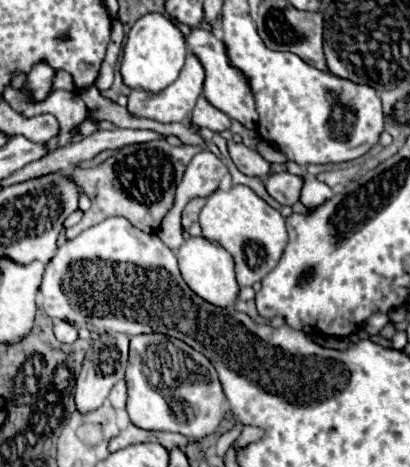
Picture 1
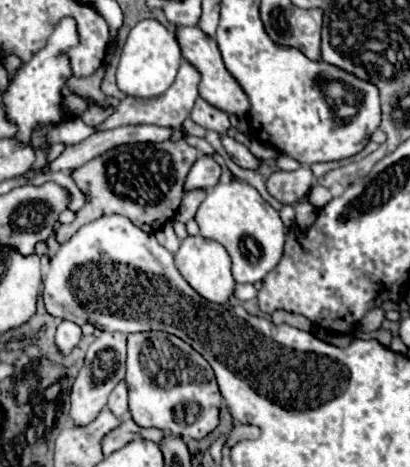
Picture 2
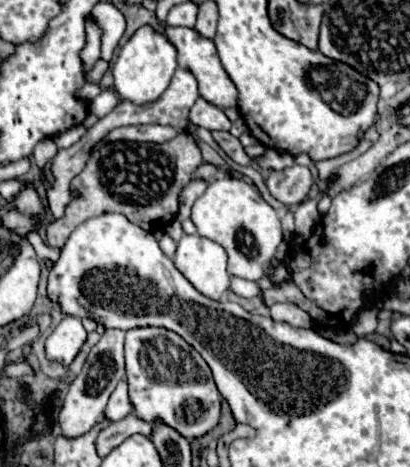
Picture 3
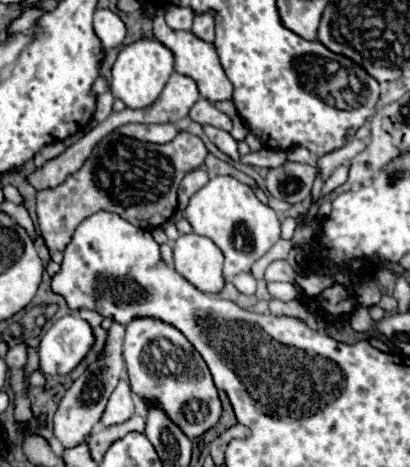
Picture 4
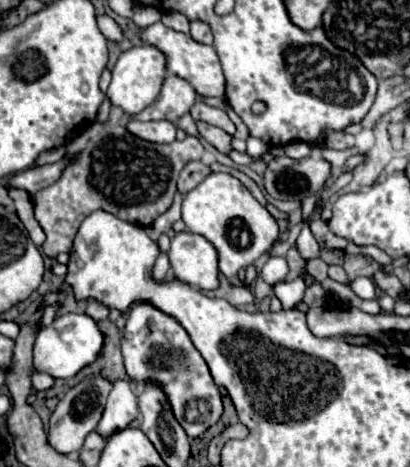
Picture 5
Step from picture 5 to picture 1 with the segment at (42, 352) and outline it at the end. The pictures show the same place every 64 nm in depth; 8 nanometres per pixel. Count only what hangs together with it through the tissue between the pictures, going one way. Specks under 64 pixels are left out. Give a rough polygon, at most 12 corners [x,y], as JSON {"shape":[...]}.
{"shape":[[54,320],[54,336],[58,342],[72,344],[78,338],[74,326]]}

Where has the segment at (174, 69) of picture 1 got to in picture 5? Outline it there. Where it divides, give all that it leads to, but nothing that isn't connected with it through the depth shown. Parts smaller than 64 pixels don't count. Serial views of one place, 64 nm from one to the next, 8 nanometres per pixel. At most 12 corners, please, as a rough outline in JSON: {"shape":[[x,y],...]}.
{"shape":[[150,44],[122,52],[106,96],[126,114],[156,100],[166,56]]}

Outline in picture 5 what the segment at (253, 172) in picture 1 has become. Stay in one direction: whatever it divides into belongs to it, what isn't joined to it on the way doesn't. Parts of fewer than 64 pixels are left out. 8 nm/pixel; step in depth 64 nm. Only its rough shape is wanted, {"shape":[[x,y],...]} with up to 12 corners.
{"shape":[[196,122],[200,134],[220,152],[232,152],[232,136],[224,130]]}

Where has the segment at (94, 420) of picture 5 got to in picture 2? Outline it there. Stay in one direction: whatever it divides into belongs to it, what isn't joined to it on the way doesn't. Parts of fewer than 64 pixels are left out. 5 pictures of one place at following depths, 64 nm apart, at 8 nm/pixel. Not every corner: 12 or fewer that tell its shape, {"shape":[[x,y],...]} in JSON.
{"shape":[[102,332],[72,386],[84,426],[126,372],[126,334]]}

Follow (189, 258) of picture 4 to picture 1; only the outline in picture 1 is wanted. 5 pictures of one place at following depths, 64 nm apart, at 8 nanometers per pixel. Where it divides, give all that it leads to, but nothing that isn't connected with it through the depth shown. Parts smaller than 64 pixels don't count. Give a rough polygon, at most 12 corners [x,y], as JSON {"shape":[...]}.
{"shape":[[202,236],[176,252],[184,282],[210,304],[238,300],[232,254]]}

